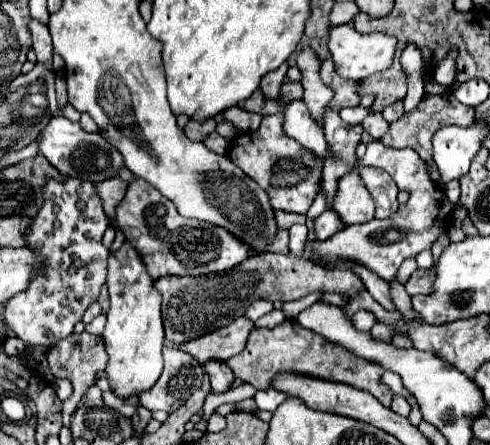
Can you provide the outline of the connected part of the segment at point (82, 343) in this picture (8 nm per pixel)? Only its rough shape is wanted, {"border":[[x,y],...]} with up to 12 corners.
{"border":[[73,333],[49,349],[55,377],[73,393],[61,405],[63,425],[107,365],[103,339]]}

